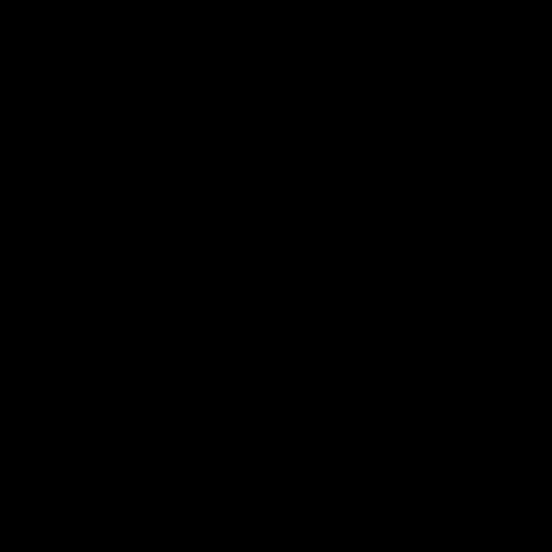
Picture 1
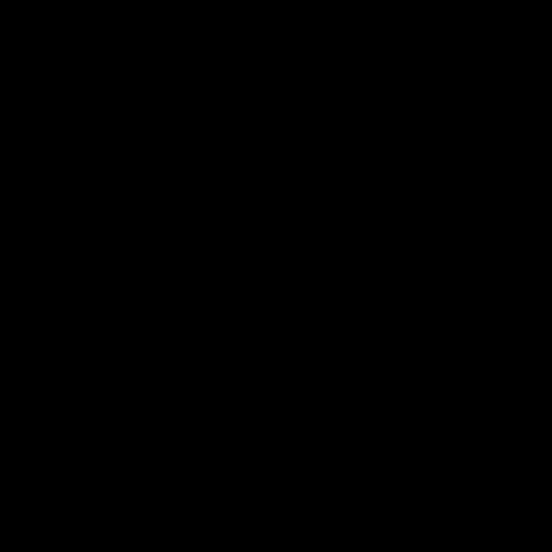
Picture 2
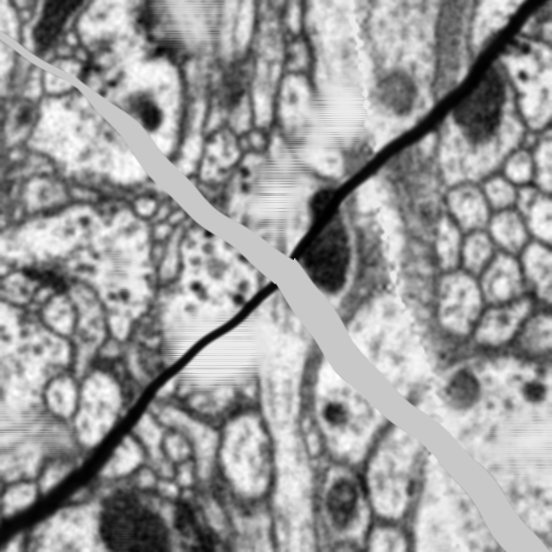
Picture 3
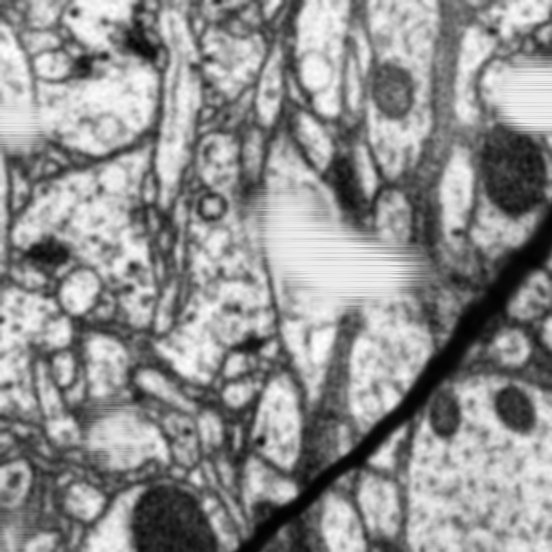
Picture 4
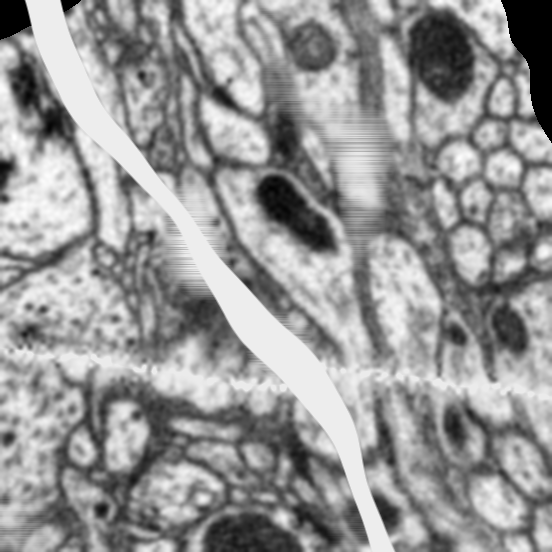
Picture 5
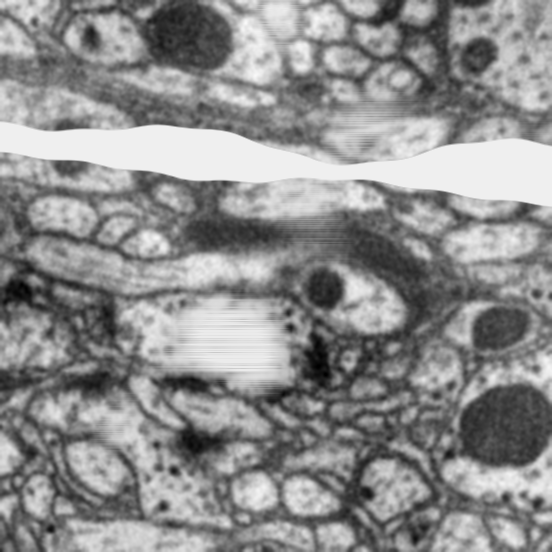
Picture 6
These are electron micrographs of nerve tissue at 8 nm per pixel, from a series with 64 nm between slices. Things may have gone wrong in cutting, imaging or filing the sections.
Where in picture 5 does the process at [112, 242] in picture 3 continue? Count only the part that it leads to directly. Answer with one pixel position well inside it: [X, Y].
[67, 296]

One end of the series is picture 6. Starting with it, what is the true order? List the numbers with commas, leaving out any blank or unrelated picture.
6, 4, 5, 3

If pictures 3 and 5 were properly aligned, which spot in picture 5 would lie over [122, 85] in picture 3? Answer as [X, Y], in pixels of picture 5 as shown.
[36, 178]

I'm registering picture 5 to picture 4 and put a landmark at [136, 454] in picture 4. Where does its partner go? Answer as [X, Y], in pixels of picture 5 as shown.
[180, 493]

